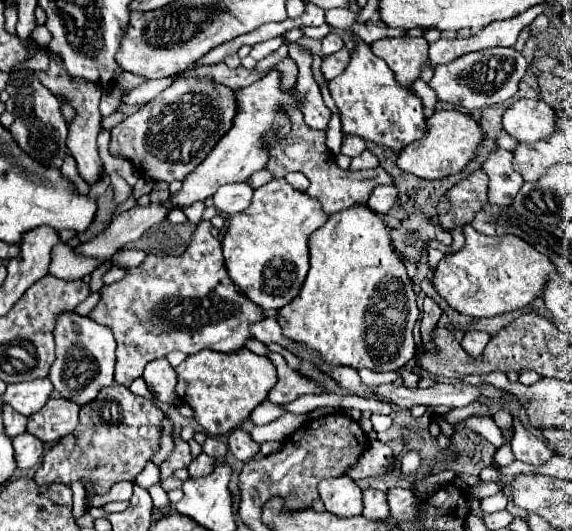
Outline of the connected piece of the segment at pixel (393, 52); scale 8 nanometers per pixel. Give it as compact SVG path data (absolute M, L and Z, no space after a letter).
M388 37L374 41L370 47L388 63L404 89L412 89L412 83L420 77L422 69L430 65L428 41L424 37Z

